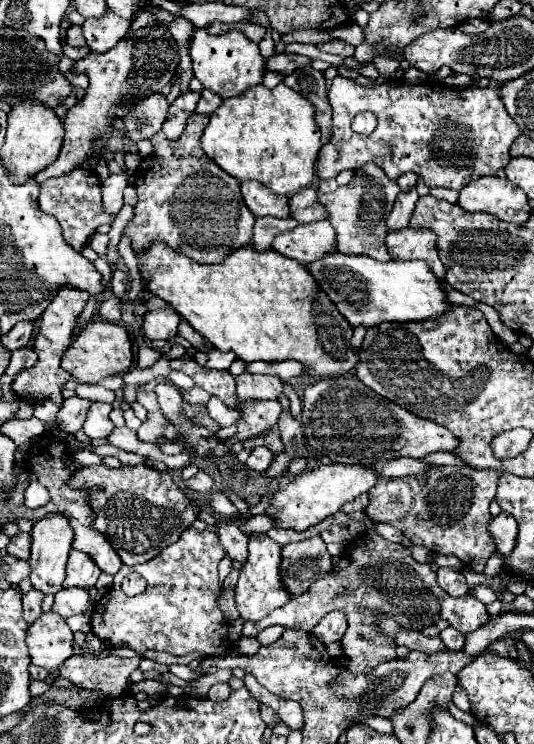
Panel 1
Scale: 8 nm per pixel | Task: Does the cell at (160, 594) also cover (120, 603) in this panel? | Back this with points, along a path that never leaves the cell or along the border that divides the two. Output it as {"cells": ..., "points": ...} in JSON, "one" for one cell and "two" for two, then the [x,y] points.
{"cells":"one","points":[[140,607]]}

